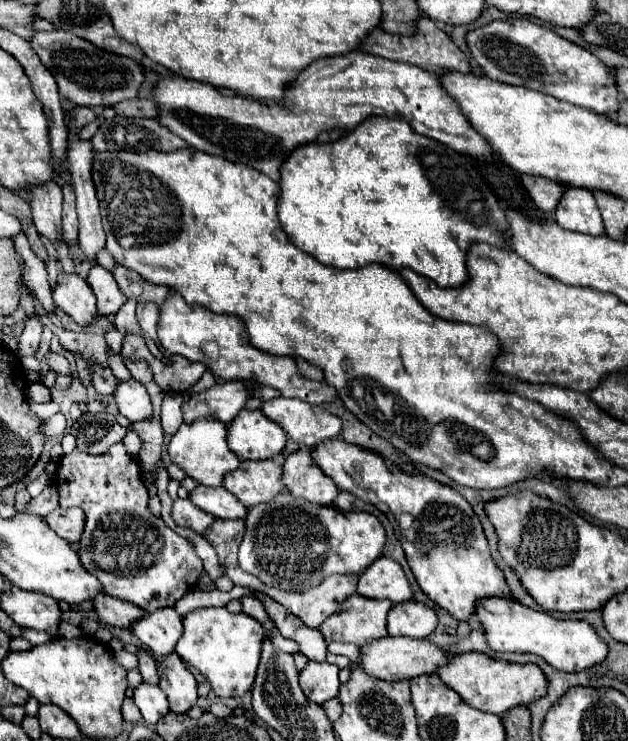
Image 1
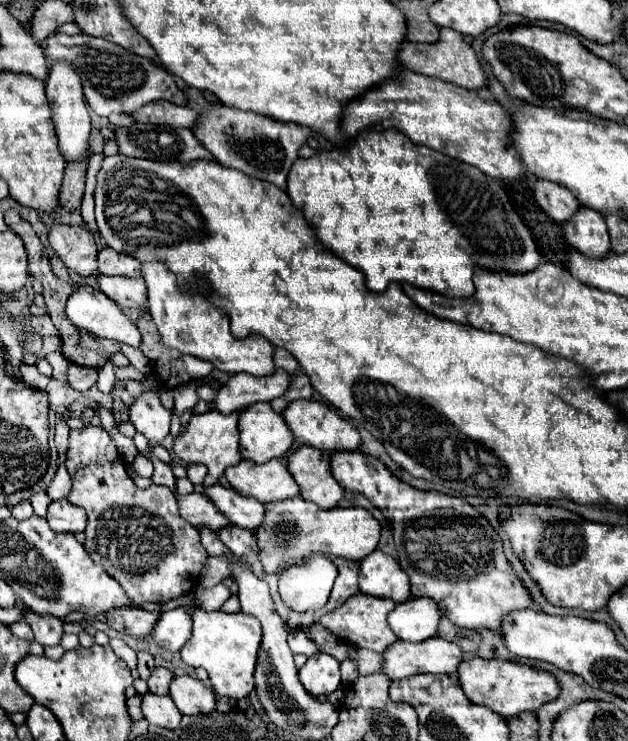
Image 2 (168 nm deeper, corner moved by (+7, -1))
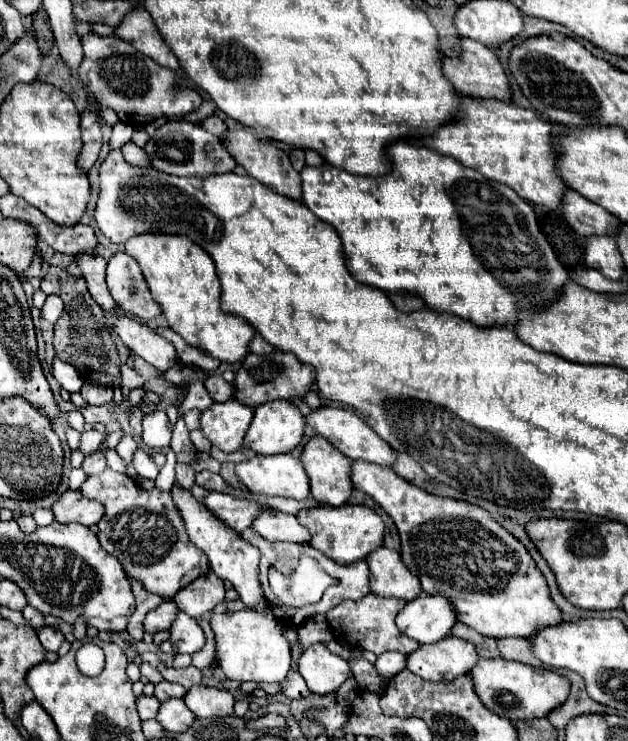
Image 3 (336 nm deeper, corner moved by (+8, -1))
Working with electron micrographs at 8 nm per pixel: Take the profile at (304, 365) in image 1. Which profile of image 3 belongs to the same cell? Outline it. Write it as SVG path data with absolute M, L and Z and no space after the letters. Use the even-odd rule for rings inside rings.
M255 333L255 339L251 339L251 353L267 355L267 353L271 353L271 351L273 351L273 347L271 347L259 333Z

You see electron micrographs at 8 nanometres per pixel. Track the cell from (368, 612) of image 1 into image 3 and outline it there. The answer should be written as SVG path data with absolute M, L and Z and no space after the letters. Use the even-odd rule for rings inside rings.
M369 593L367 597L363 597L359 601L343 601L343 603L339 603L337 607L333 607L327 613L327 621L329 621L331 629L333 629L333 633L339 639L351 643L351 647L355 647L355 649L373 651L375 655L381 655L385 651L399 651L403 655L411 655L411 651L419 649L419 643L409 639L407 635L403 635L395 625L395 617L405 607L405 603L407 601L403 601L403 599L385 599L385 597L379 597L375 593ZM347 631L359 633L357 639L351 639L351 635L347 635Z

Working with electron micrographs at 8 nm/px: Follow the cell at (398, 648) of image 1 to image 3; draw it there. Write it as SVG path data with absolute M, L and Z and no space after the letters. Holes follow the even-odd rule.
M449 635L437 643L421 645L419 651L411 653L407 669L425 681L451 681L469 673L477 659L473 643Z

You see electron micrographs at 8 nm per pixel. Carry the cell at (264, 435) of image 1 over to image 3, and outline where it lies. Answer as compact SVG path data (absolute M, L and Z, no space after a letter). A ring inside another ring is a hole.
M271 401L255 407L245 445L261 455L291 453L305 435L301 411L293 401Z

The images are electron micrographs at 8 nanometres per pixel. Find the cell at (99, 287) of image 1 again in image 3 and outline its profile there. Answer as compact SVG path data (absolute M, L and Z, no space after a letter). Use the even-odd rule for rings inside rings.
M115 253L107 263L107 287L117 305L141 319L151 321L161 315L161 307L155 303L141 267L127 253Z

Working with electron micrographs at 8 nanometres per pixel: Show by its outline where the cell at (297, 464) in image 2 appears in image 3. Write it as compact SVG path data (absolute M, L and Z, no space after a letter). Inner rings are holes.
M315 435L303 449L301 461L311 479L311 495L333 507L345 505L351 497L351 459L335 451L327 439Z

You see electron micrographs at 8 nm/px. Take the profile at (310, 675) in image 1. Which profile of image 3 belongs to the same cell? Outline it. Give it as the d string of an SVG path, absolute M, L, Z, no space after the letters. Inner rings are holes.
M315 643L303 651L299 659L299 673L311 693L329 695L349 679L351 669L349 663L331 653L325 643Z

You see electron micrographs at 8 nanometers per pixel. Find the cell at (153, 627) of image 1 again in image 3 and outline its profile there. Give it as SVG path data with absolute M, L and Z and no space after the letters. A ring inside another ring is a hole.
M179 611L175 623L171 625L171 641L179 653L195 653L205 645L205 633L199 623L187 613Z

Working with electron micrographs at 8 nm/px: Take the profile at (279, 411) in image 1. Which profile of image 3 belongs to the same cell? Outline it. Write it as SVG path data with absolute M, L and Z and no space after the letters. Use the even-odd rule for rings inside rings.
M321 407L315 409L307 417L307 425L313 427L319 435L323 435L333 447L337 447L341 453L345 453L349 459L361 459L361 461L371 461L377 465L391 467L395 463L395 451L387 441L383 441L361 417L357 417L353 411L347 409L337 409L337 407Z

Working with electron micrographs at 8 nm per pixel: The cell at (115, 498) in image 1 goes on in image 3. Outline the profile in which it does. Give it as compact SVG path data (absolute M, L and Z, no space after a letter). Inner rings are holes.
M107 467L103 473L91 475L83 483L81 493L105 507L97 533L103 549L115 555L125 573L139 579L149 593L171 599L179 589L209 571L207 555L189 541L169 491L161 491L157 487L145 491L131 477Z

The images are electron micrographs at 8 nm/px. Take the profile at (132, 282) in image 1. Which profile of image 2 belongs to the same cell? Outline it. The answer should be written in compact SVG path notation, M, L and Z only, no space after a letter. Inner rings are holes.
M104 247L98 253L98 271L110 273L116 277L142 277L140 263L124 253L116 253L110 247Z

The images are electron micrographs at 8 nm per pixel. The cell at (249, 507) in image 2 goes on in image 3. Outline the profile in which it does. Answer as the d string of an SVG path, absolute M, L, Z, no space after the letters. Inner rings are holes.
M275 509L263 511L255 523L255 531L263 535L267 541L293 541L293 543L309 543L311 533L303 527L295 515L287 515Z

